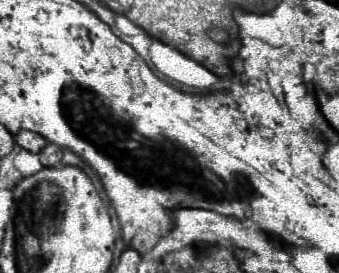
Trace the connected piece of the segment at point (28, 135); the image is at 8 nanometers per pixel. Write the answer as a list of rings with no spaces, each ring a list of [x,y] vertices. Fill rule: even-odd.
[[[20,131],[20,133],[16,135],[16,143],[18,143],[22,149],[30,151],[30,153],[38,153],[38,151],[44,147],[46,141],[44,141],[38,133],[32,133],[32,131]]]

